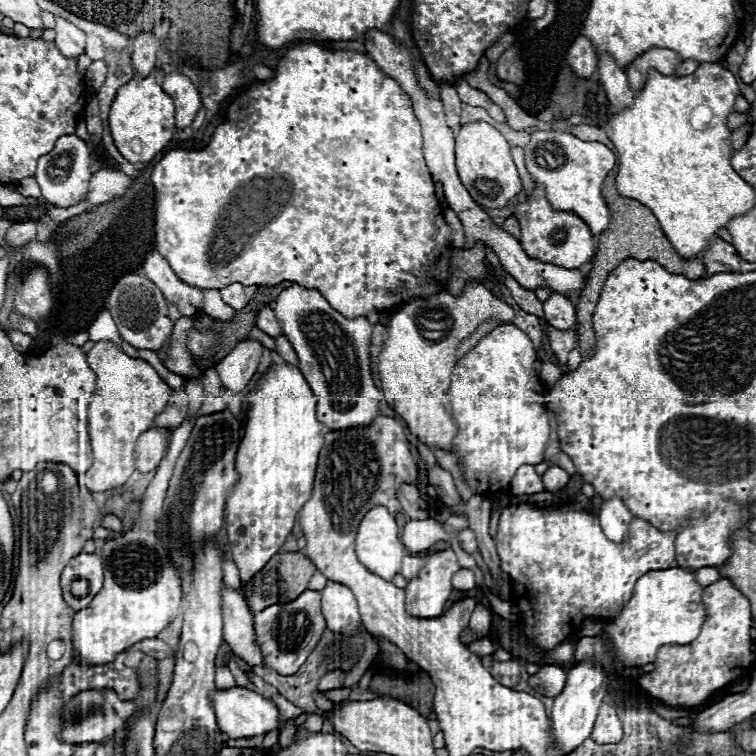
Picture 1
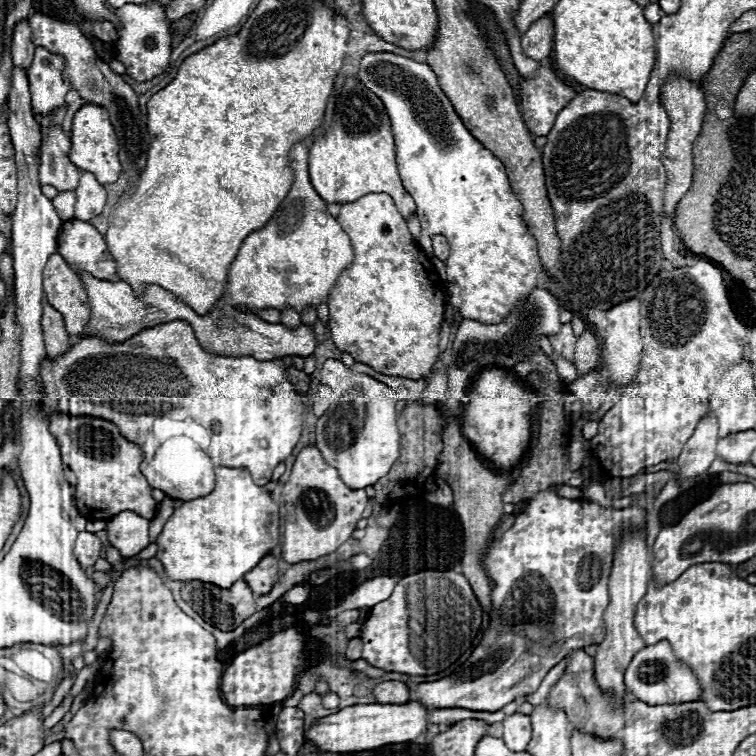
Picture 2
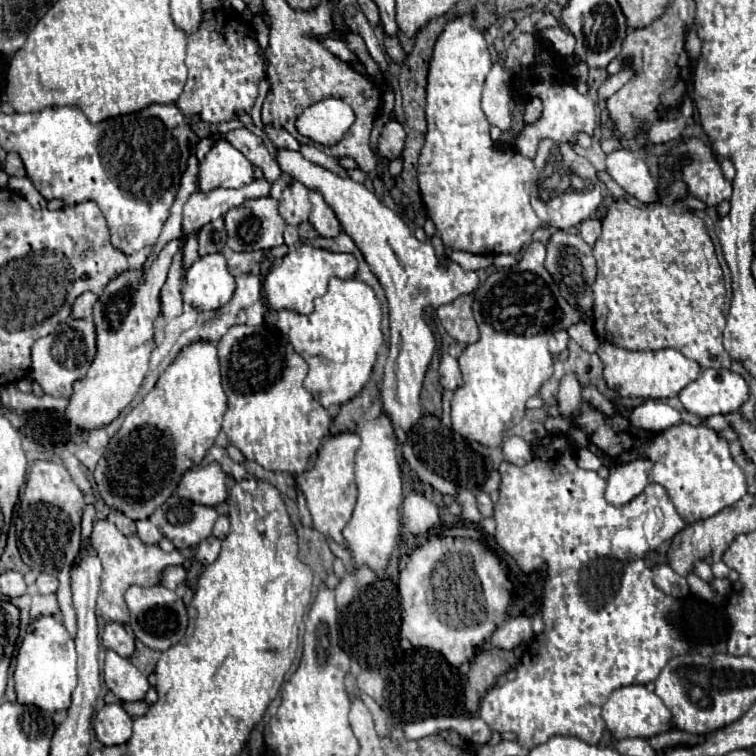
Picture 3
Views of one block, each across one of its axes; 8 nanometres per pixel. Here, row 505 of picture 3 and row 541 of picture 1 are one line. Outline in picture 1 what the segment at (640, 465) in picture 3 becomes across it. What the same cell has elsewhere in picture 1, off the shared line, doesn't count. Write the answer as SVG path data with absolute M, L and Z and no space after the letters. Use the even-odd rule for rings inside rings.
M620 498L606 500L600 510L600 526L608 540L620 544L628 538L628 524L632 522L630 510L620 502Z

